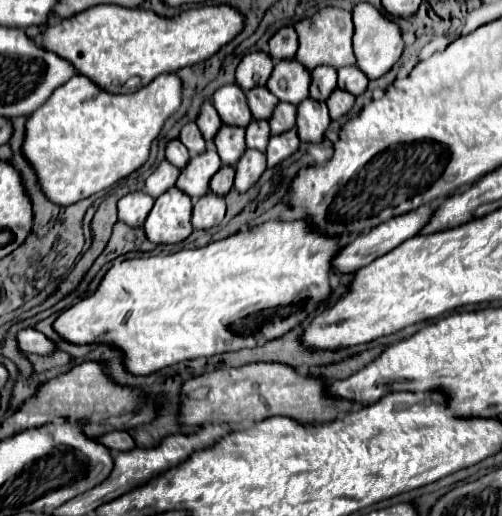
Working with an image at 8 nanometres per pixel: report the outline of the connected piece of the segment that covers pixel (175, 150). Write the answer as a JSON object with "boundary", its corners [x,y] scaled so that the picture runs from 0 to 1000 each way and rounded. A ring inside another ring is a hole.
{"boundary":[[[341,271],[333,279],[333,295],[329,298],[333,298],[333,314],[353,322],[357,329],[365,329],[365,322],[373,322],[373,314],[376,314],[376,295],[357,271]]]}

